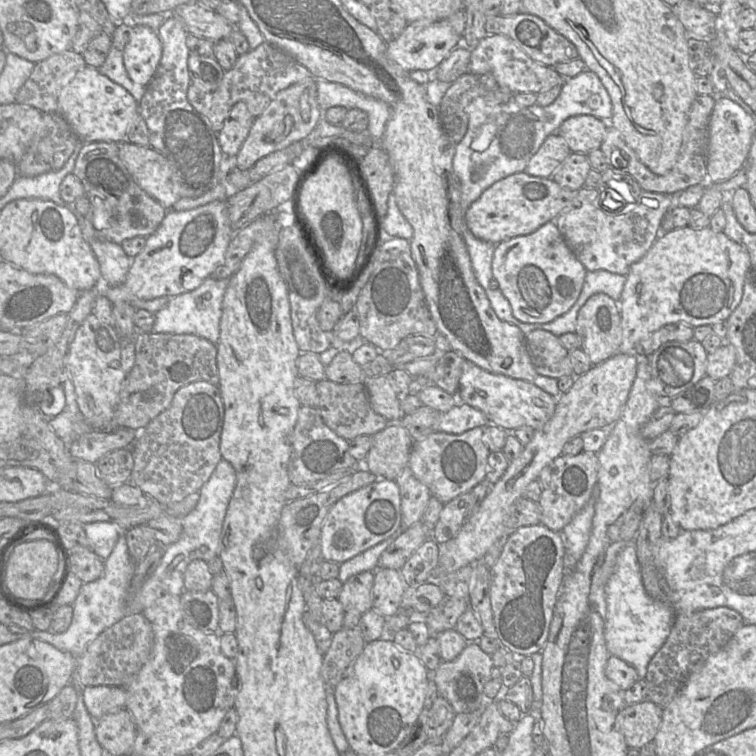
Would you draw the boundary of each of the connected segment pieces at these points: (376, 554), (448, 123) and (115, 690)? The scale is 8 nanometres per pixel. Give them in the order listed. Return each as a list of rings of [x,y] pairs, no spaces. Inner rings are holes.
[[[400,526],[399,529],[386,540],[340,564],[338,580],[345,583],[351,576],[356,574],[375,572],[378,568],[378,562],[382,552],[405,531],[406,529]]]
[[[470,72],[461,75],[450,85],[438,107],[445,135],[454,146],[462,140],[468,128],[466,106],[473,99],[482,98],[490,105],[498,105],[510,101],[513,95],[501,88],[485,89],[478,76]]]
[[[86,686],[83,688],[84,704],[94,720],[102,716],[125,708],[127,692],[117,686]]]

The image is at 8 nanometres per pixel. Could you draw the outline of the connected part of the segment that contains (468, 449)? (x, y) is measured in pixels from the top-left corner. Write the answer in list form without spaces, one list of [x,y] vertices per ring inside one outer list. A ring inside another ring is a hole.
[[[475,427],[462,434],[433,432],[424,439],[414,441],[408,467],[429,488],[433,497],[446,504],[485,480],[490,451],[483,441],[483,433],[484,427]]]

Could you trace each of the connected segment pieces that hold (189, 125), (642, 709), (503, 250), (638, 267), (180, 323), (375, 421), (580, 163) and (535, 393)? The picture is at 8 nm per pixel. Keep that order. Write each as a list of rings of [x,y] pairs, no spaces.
[[[174,14],[160,26],[158,36],[162,44],[161,60],[139,102],[139,113],[149,129],[150,147],[168,160],[171,166],[171,181],[180,198],[201,196],[217,185],[220,181],[220,165],[224,157],[217,133],[213,131],[209,120],[196,111],[187,99],[188,88],[191,84],[188,70],[190,50],[186,45],[187,34],[182,21]]]
[[[645,699],[625,705],[616,716],[616,728],[623,734],[629,749],[640,749],[652,742],[662,722],[663,708]]]
[[[554,221],[531,234],[496,244],[492,271],[502,294],[511,305],[514,317],[529,324],[549,323],[570,310],[581,293],[587,273]]]
[[[686,226],[668,232],[661,232],[647,253],[639,261],[630,266],[629,272],[626,275],[621,297],[617,302],[619,304],[622,331],[622,339],[618,352],[633,353],[634,347],[639,341],[647,338],[651,333],[668,324],[685,324],[696,328],[698,326],[712,326],[719,322],[725,322],[741,301],[745,277],[749,266],[750,257],[747,249],[728,238],[723,231],[715,232],[710,227],[695,230]]]
[[[207,278],[196,289],[174,297],[157,297],[151,300],[133,300],[136,309],[144,309],[154,314],[151,332],[172,334],[194,334],[217,344],[220,336],[222,301],[229,279]]]
[[[324,379],[316,382],[318,392],[317,406],[324,423],[338,436],[351,441],[358,436],[373,436],[389,424],[388,420],[377,414],[370,403],[363,383],[340,384]]]
[[[572,152],[551,178],[565,189],[578,191],[591,169],[587,154]]]
[[[472,362],[464,363],[457,395],[459,402],[484,413],[489,424],[511,433],[521,427],[531,427],[534,430],[542,428],[553,416],[557,404],[553,396],[538,388],[533,382],[493,374]]]

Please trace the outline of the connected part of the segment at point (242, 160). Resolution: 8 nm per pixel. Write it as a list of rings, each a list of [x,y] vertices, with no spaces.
[[[307,78],[279,91],[263,113],[254,119],[249,135],[237,154],[236,167],[242,171],[249,170],[270,153],[304,140],[322,117],[317,101],[317,78]]]

